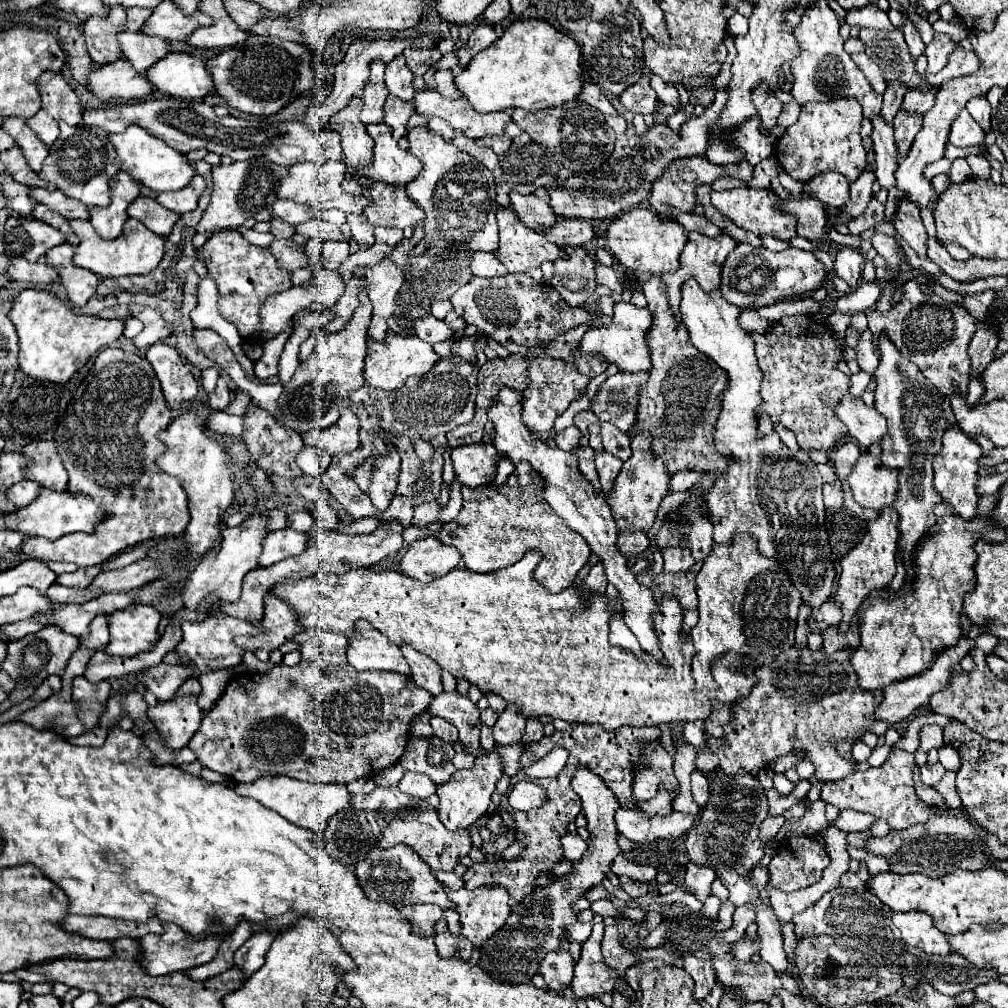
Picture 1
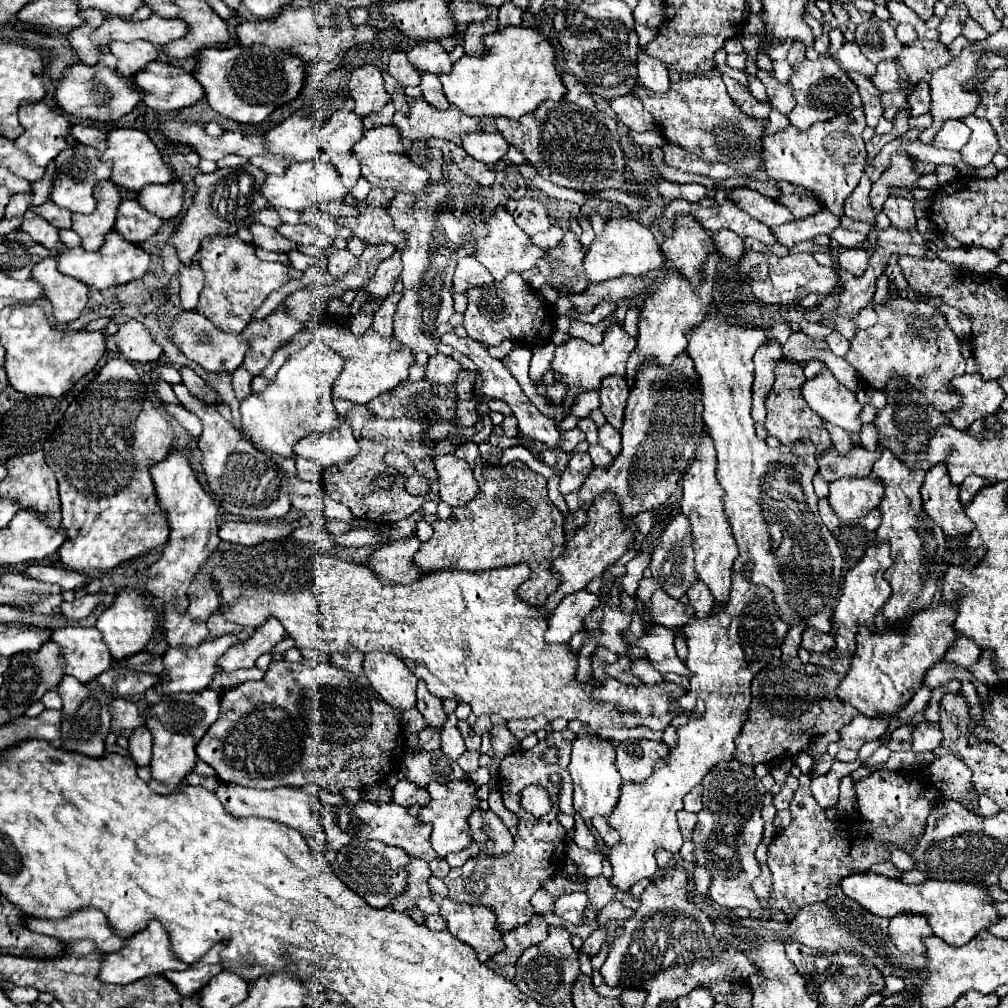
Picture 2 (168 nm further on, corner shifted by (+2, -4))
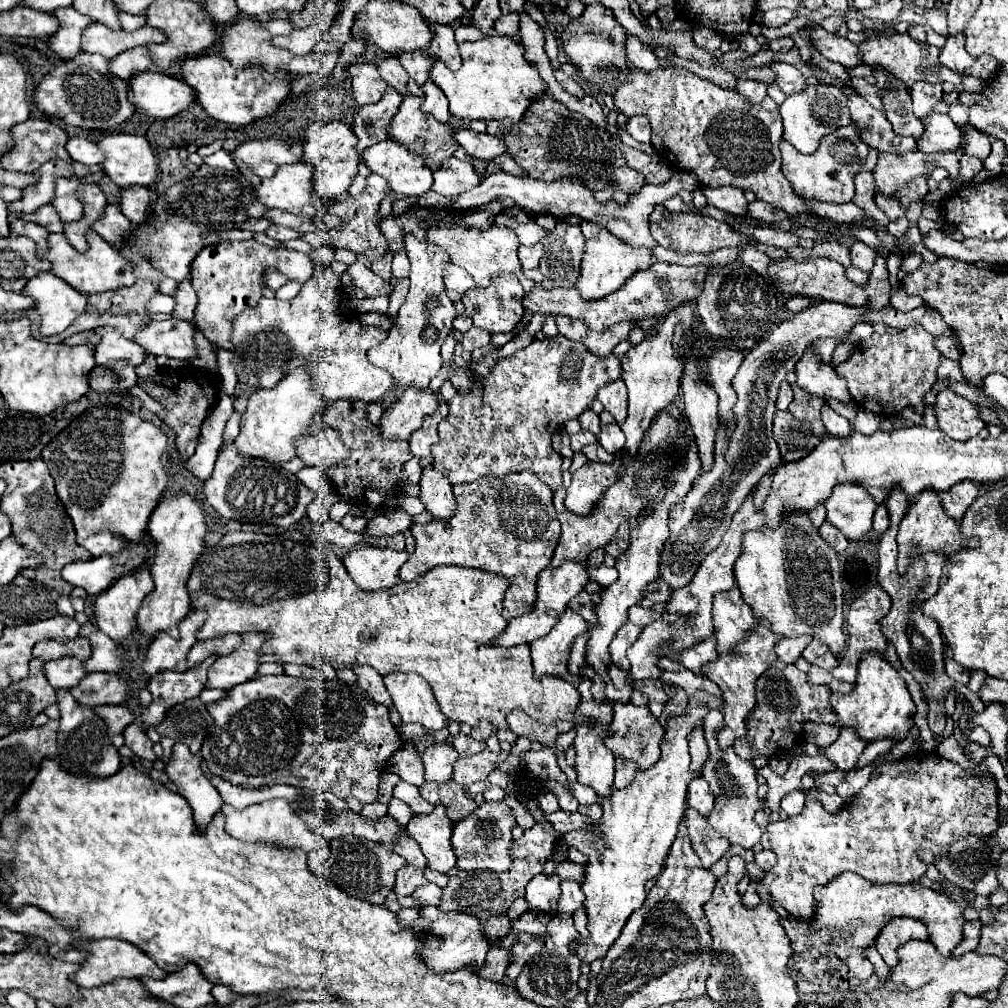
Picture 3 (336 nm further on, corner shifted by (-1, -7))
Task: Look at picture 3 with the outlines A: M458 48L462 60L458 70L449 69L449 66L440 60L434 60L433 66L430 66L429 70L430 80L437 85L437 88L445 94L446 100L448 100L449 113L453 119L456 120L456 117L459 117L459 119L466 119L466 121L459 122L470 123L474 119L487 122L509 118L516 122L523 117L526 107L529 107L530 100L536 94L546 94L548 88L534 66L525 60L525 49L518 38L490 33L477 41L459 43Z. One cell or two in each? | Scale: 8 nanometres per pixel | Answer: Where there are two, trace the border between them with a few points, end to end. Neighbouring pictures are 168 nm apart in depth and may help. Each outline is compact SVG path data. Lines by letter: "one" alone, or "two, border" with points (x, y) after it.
A: one

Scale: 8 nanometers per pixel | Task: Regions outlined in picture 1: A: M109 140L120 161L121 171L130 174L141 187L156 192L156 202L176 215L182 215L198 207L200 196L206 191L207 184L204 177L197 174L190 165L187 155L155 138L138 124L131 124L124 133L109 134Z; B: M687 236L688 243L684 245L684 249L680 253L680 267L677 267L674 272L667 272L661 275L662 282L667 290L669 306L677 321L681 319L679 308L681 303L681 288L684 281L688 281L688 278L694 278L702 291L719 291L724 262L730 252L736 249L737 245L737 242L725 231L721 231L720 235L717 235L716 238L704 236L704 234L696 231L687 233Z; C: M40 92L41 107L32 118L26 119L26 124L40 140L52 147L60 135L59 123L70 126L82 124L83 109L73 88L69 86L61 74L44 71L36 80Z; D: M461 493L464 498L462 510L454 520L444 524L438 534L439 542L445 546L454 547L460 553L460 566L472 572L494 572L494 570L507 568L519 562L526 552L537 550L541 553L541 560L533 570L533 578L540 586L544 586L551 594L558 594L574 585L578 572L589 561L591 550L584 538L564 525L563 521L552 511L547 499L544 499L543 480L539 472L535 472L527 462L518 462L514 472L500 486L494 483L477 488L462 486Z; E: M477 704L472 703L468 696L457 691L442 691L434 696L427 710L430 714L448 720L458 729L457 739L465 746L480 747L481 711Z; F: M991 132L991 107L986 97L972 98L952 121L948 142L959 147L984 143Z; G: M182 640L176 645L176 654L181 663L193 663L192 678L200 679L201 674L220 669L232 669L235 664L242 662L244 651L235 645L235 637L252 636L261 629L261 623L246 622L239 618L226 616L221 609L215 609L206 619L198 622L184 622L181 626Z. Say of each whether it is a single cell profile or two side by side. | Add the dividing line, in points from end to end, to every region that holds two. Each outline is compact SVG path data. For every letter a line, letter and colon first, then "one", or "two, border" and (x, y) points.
A: two, border (196, 172), (185, 186), (157, 193)
B: one
C: one
D: one
E: one
F: two, border (965, 108), (975, 121), (986, 134)
G: one

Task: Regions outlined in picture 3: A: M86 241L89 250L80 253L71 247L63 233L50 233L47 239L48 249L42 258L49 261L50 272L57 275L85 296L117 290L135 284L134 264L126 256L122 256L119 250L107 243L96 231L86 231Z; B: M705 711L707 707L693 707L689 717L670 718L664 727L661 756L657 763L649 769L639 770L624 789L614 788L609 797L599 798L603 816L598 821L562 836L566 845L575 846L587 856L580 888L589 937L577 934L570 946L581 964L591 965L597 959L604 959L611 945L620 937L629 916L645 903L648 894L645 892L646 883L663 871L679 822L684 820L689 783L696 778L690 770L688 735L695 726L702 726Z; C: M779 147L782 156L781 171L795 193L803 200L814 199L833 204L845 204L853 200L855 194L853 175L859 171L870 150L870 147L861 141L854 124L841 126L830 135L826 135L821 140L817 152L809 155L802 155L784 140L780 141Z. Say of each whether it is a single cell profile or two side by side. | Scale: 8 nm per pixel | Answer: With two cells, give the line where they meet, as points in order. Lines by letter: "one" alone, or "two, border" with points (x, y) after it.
A: one
B: one
C: one

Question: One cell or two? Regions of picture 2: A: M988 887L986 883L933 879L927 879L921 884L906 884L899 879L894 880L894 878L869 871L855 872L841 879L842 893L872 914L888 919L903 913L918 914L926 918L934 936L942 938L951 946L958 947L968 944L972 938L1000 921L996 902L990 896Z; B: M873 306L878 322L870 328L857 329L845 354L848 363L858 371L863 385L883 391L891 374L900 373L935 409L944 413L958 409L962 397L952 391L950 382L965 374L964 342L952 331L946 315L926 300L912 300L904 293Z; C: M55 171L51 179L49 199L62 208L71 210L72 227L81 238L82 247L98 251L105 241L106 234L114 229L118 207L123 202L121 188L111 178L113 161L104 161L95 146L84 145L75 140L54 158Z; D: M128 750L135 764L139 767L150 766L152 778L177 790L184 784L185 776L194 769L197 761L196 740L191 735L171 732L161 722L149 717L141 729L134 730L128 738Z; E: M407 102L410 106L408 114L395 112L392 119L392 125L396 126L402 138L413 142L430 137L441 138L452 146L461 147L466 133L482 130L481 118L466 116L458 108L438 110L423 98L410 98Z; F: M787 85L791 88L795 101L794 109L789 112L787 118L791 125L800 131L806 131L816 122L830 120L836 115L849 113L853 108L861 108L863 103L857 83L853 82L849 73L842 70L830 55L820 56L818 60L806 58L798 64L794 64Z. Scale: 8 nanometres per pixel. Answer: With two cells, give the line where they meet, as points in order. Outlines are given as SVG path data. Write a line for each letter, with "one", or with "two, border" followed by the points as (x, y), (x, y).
A: one
B: one
C: two, border (108, 179), (102, 179), (93, 188), (96, 205), (92, 211), (87, 214), (73, 213)
D: two, border (145, 725), (151, 737), (149, 742), (151, 755), (149, 765)
E: one
F: one

